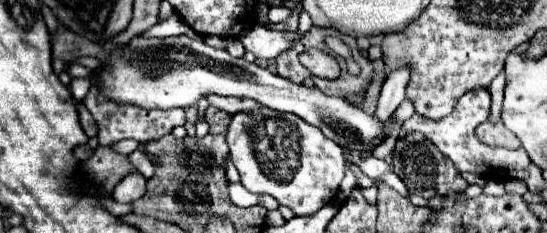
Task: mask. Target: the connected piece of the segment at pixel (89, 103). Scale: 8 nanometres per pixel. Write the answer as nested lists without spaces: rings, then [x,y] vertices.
[[[94,85],[88,91],[88,95],[84,97],[84,105],[92,113],[96,125],[98,125],[98,141],[100,141],[100,145],[112,145],[114,141],[120,141],[120,139],[136,139],[138,143],[156,141],[156,139],[168,135],[176,125],[184,125],[184,121],[186,121],[184,109],[148,111],[148,109],[134,107],[134,105],[122,105],[122,103],[116,103],[112,99],[104,97],[102,93],[98,93],[98,89]]]

